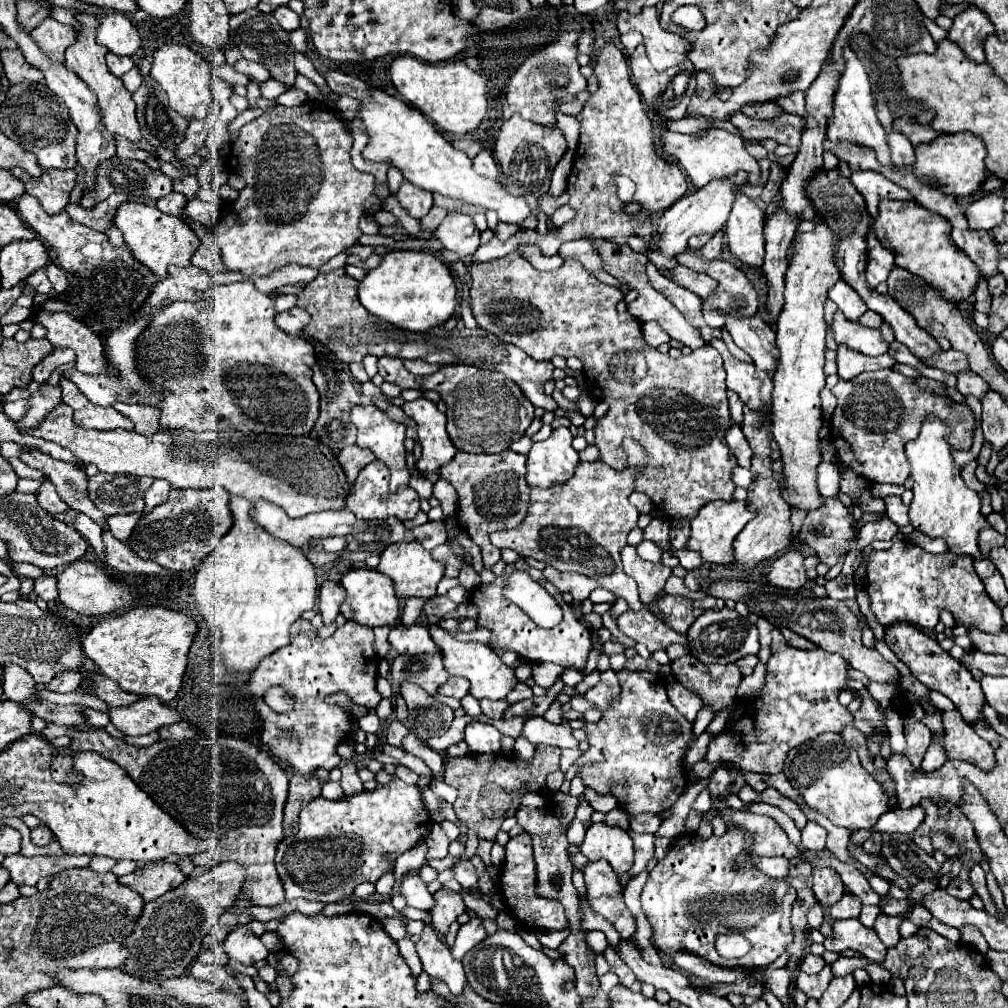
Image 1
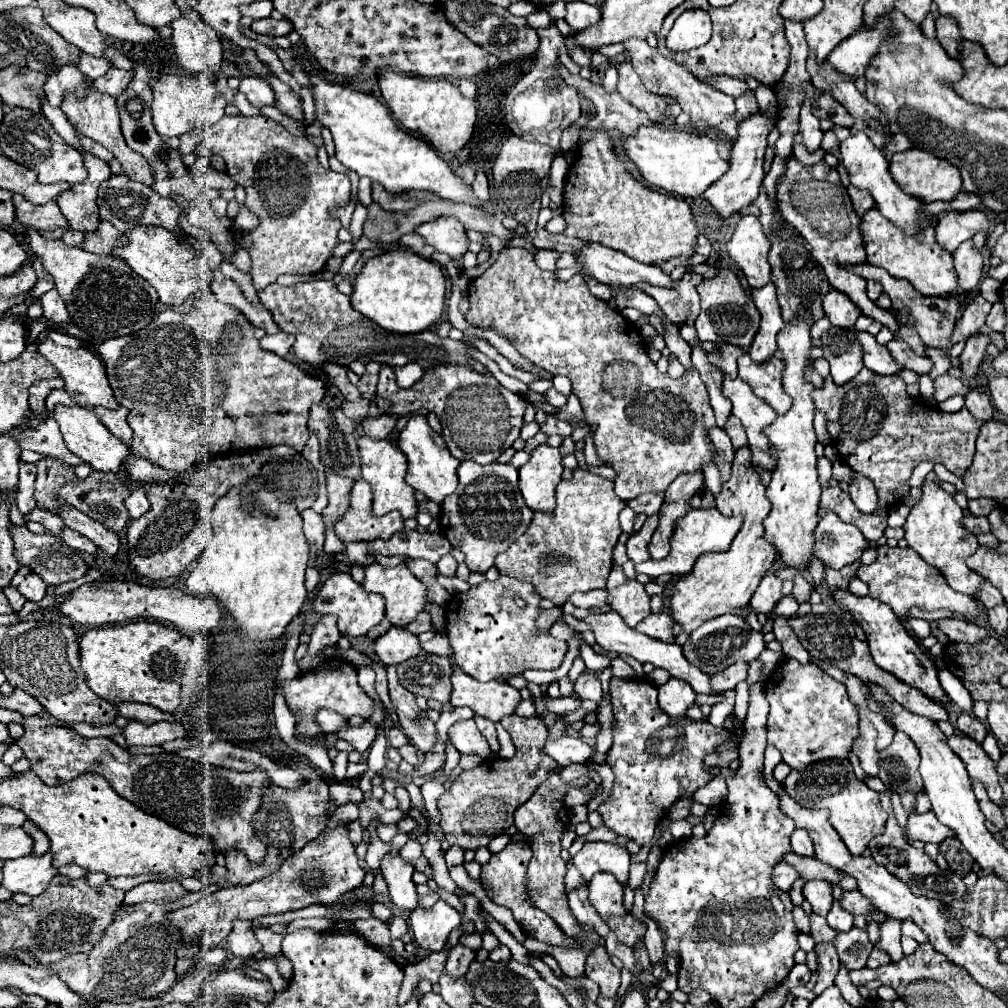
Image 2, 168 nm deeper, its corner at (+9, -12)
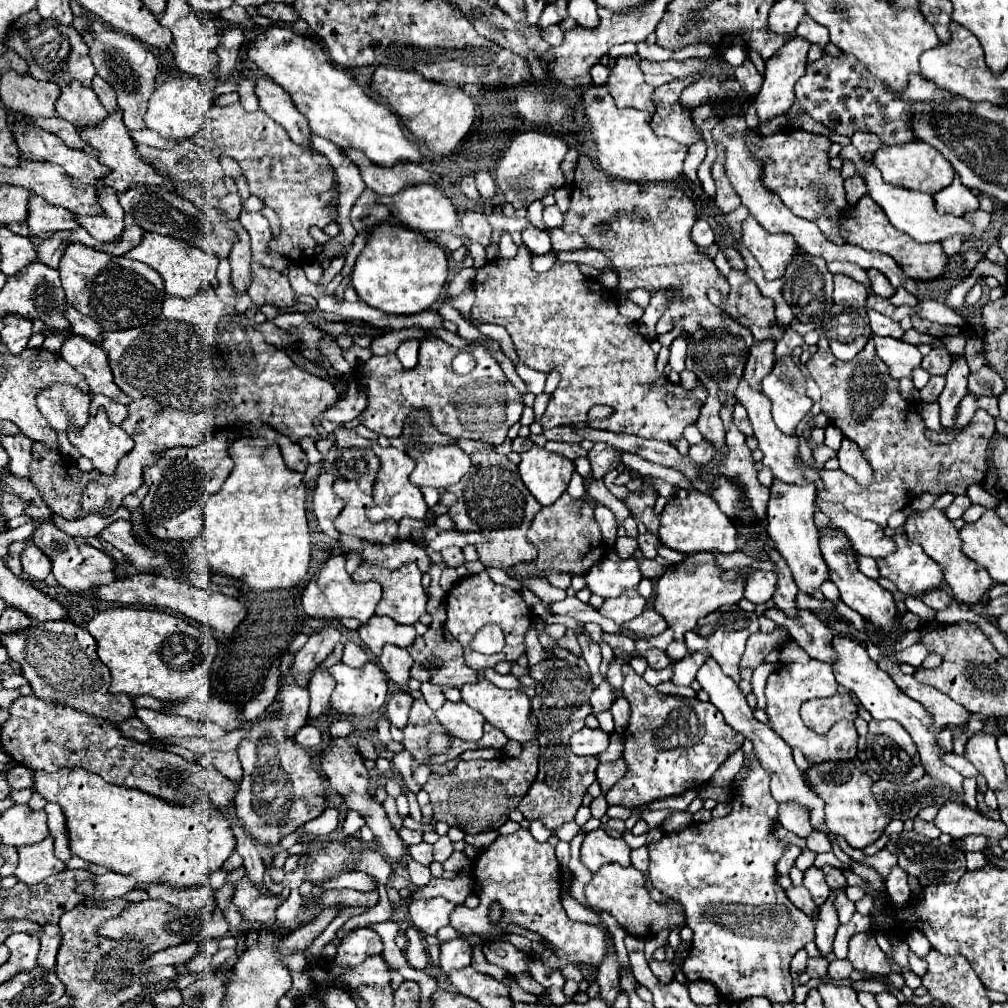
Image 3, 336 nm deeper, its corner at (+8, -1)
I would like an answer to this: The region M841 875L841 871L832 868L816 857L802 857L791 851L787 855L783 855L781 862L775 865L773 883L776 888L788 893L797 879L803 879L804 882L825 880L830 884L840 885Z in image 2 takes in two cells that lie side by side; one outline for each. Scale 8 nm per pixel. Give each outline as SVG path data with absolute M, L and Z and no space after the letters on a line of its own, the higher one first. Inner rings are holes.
M791 851L787 855L783 855L781 862L785 862L785 864L796 869L799 879L803 879L804 882L809 880L825 880L825 882L830 884L840 885L841 871L832 868L832 866L818 860L816 857L802 857Z
M779 862L773 869L773 883L776 888L782 890L782 892L788 893L792 884L799 879L798 872L785 862Z

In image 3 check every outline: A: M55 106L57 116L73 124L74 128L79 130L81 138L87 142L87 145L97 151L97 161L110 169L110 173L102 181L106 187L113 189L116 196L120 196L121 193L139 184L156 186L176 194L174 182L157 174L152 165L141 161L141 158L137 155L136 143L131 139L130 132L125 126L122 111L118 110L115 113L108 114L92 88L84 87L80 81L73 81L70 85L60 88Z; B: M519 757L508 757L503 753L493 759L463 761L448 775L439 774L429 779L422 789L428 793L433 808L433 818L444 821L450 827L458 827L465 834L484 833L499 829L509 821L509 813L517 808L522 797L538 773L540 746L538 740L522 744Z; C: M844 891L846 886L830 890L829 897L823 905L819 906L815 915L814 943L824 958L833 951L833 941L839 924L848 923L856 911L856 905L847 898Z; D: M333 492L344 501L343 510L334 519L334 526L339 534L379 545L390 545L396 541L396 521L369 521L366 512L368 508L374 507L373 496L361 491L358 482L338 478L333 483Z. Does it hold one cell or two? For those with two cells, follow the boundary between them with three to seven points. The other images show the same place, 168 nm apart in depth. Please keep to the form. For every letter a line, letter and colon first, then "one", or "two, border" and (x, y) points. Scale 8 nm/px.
A: two, border (108, 114), (99, 123), (79, 130)
B: one
C: two, border (843, 892), (841, 891), (833, 899), (833, 907), (840, 922)
D: one

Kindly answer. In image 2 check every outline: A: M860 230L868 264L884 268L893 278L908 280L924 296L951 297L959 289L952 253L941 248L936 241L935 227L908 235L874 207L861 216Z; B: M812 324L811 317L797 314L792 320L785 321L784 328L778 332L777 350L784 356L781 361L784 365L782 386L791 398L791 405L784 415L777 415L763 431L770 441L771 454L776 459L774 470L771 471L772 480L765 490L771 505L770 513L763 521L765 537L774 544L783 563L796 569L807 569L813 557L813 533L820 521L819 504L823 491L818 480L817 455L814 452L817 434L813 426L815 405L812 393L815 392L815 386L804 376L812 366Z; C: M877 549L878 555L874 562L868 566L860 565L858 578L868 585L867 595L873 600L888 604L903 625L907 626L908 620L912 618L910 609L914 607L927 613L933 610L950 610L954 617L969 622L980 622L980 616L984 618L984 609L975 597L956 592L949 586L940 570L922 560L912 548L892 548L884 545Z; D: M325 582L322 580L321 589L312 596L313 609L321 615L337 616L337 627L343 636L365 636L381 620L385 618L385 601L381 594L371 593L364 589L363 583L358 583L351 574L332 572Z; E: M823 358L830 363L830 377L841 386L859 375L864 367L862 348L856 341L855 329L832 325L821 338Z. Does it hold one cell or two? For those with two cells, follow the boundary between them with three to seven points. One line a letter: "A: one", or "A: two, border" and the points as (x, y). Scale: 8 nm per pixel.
A: one
B: one
C: one
D: one
E: one

